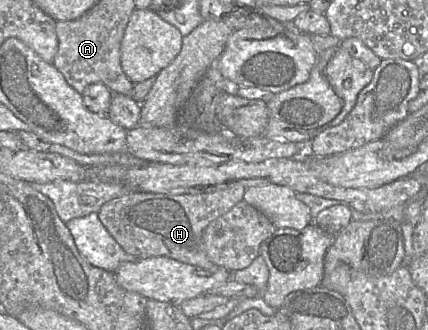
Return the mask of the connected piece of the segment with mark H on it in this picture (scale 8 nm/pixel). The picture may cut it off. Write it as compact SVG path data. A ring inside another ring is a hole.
M234 183L202 194L164 194L130 192L112 199L100 208L98 218L120 247L138 259L166 256L209 271L220 266L208 257L203 231L215 219L243 200L246 187Z

